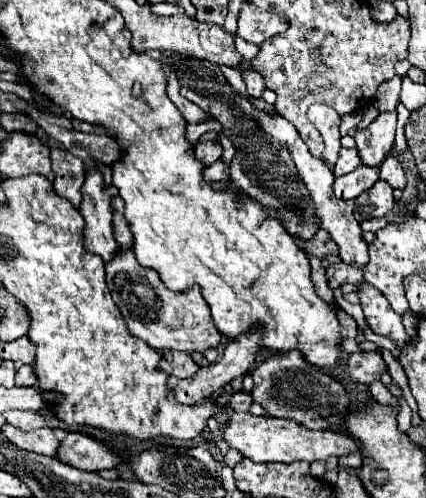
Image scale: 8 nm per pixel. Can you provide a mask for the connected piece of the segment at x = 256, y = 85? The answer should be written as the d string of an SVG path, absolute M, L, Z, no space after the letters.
M241 69L241 77L243 77L245 85L247 85L247 93L251 97L259 99L261 93L263 93L263 89L265 89L265 81L263 81L261 73L257 73L255 69Z

